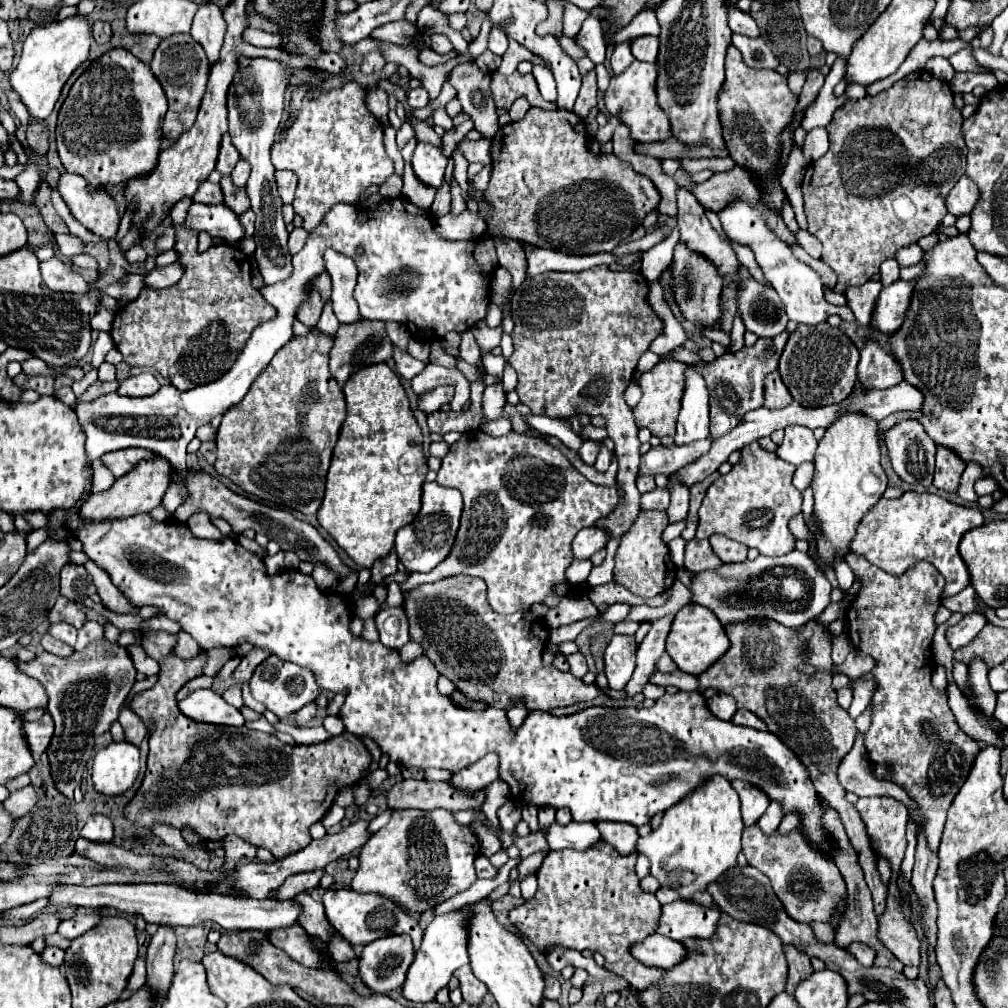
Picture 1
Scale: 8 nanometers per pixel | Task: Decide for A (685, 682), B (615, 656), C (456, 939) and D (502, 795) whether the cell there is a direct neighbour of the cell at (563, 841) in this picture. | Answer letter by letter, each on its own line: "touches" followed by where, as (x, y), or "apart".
A: apart
B: apart
C: apart
D: apart

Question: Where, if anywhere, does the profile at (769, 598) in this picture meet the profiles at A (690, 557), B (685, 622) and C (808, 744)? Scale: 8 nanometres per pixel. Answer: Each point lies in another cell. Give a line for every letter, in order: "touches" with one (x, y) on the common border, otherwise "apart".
A: touches (709, 570)
B: touches (711, 611)
C: touches (773, 619)

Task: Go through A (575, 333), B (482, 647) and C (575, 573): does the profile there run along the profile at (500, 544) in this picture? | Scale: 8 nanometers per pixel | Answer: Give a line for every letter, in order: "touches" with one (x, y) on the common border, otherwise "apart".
A: touches (608, 515)
B: touches (486, 592)
C: touches (567, 577)

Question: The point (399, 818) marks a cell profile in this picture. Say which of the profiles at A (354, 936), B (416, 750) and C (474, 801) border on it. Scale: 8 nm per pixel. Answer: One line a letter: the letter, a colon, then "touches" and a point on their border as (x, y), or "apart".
A: touches (368, 892)
B: apart
C: touches (424, 809)

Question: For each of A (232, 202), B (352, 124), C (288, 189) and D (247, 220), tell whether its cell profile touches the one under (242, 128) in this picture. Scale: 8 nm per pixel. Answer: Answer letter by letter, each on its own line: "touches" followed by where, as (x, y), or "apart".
A: touches (247, 197)
B: touches (270, 157)
C: touches (276, 187)
D: touches (254, 221)

